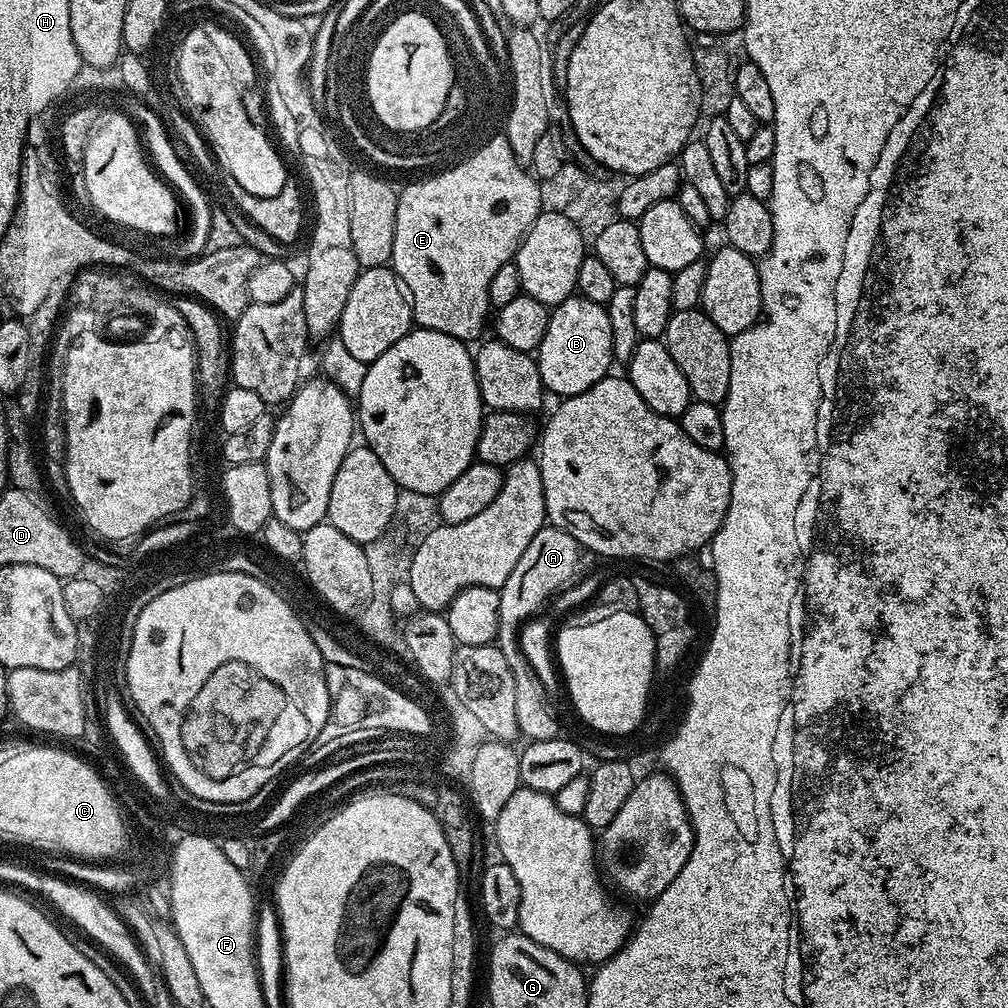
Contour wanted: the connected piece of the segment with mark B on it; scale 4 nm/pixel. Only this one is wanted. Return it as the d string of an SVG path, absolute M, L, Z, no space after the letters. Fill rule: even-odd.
M567 296L561 304L549 311L546 338L542 338L534 359L545 389L556 398L567 398L590 390L594 382L609 375L613 367L612 335L607 307L598 302L590 302L584 296Z

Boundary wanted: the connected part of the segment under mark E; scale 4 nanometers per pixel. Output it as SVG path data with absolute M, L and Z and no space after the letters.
M498 134L482 145L480 149L470 156L467 164L448 173L448 176L432 176L425 180L405 183L398 192L398 214L396 215L396 225L394 226L394 250L390 267L395 272L396 277L404 284L405 289L412 302L412 318L419 327L438 330L442 334L450 334L455 340L472 342L472 339L484 328L484 319L489 319L490 305L488 302L488 287L490 278L498 274L498 269L507 264L513 263L520 243L524 241L524 235L530 230L533 222L540 217L542 205L540 203L541 181L532 175L525 165L521 164L514 150L510 150L510 142L507 137Z

